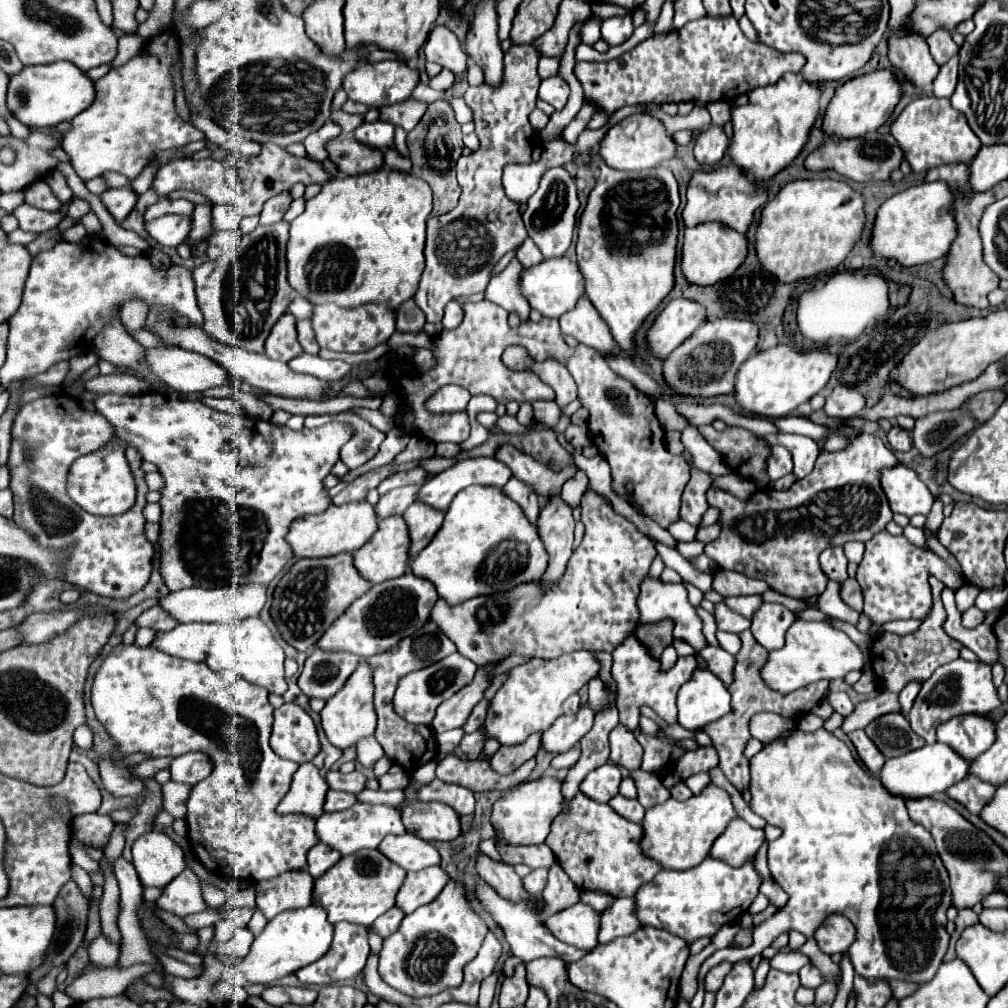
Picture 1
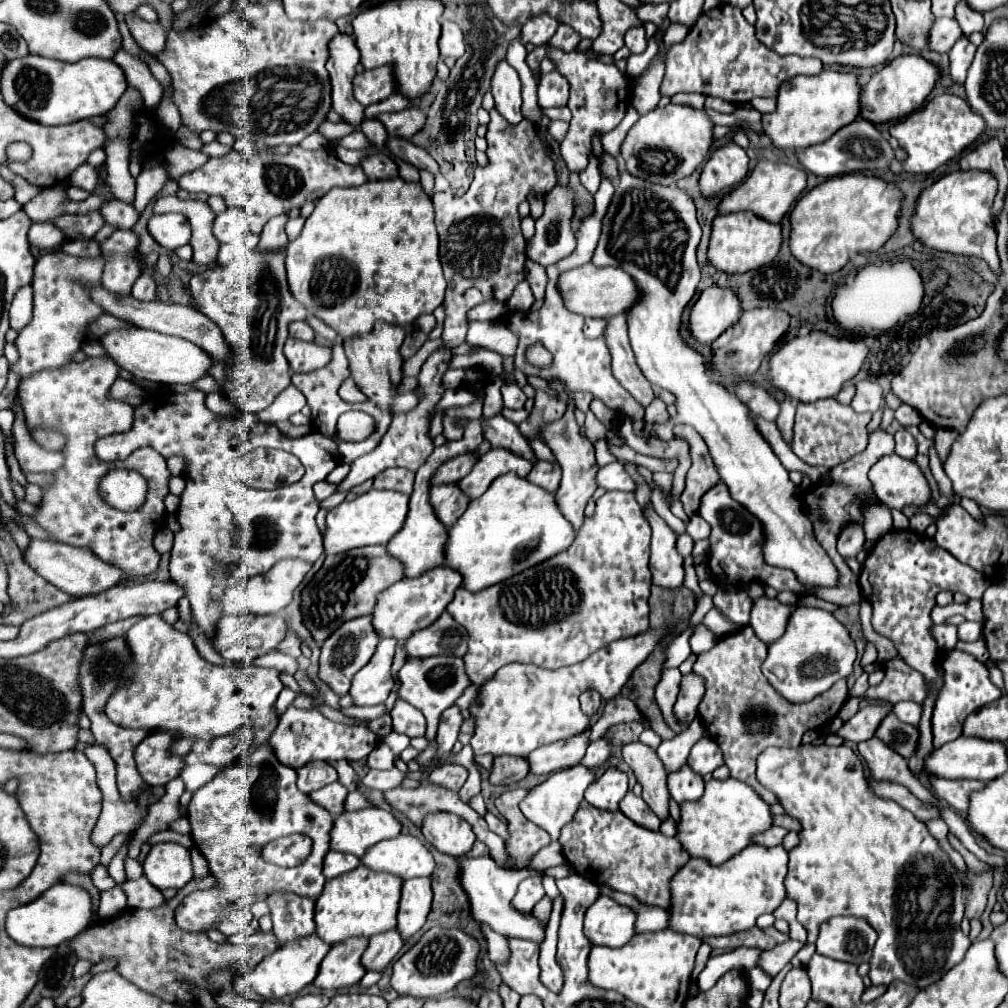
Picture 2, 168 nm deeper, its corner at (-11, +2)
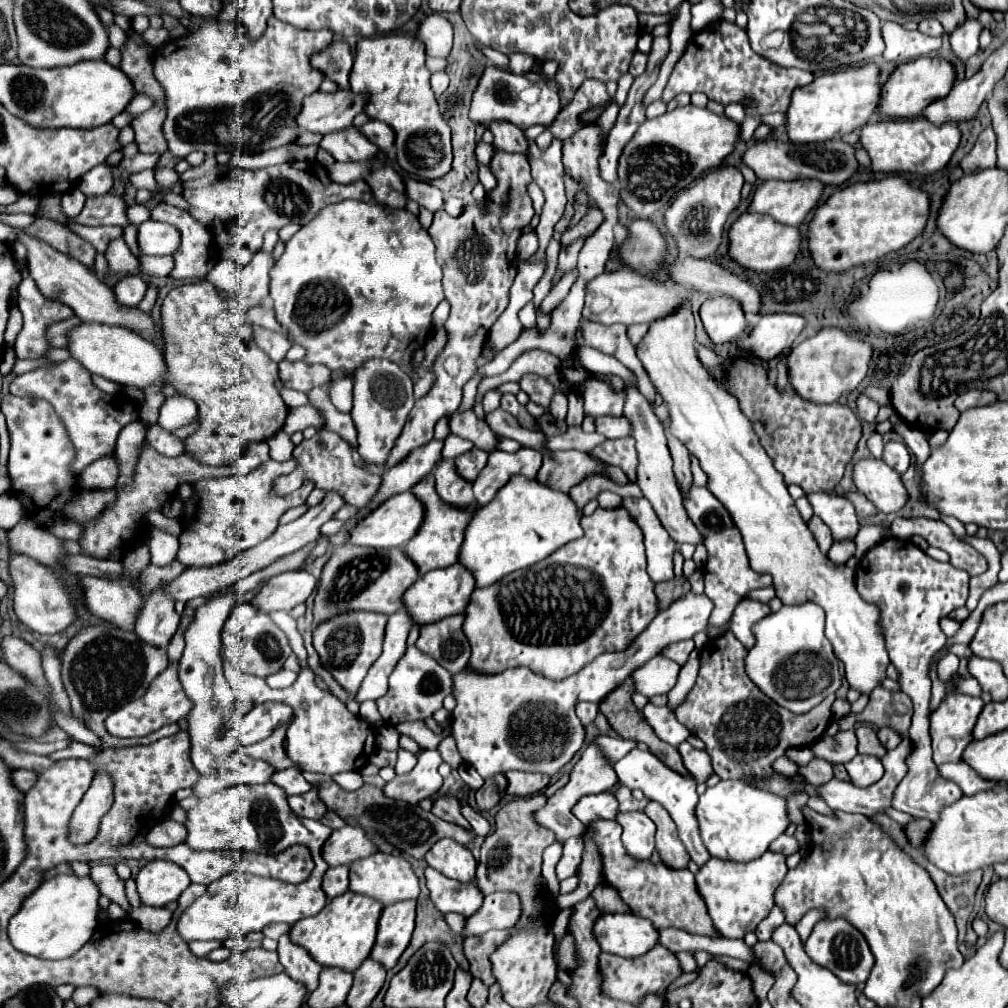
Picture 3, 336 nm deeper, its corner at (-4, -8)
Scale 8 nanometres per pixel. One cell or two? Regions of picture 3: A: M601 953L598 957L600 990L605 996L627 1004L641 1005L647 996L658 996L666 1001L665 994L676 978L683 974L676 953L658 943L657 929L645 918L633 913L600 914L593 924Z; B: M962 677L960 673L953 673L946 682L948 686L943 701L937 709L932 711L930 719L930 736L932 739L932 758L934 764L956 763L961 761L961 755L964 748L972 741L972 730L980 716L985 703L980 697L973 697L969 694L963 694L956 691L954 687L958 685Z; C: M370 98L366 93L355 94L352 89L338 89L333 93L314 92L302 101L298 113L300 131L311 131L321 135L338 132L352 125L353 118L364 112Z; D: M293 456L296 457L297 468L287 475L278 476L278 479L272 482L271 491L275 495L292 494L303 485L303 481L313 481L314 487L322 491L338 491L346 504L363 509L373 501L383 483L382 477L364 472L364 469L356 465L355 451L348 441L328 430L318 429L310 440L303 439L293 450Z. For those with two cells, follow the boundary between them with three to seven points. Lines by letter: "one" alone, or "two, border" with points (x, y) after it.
A: two, border (657, 944), (635, 957), (627, 958), (605, 951), (601, 952)
B: one
C: one
D: one

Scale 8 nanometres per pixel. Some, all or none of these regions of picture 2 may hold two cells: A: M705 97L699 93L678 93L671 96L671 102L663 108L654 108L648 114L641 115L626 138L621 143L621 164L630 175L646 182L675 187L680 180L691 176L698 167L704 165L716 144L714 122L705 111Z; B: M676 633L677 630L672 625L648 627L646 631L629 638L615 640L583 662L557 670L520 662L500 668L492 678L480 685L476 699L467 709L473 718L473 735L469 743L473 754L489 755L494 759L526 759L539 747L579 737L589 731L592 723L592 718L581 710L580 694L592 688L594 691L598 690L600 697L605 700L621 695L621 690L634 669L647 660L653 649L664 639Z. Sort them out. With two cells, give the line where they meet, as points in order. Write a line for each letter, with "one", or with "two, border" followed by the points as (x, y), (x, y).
A: two, border (671, 102), (684, 103), (704, 109)
B: one

